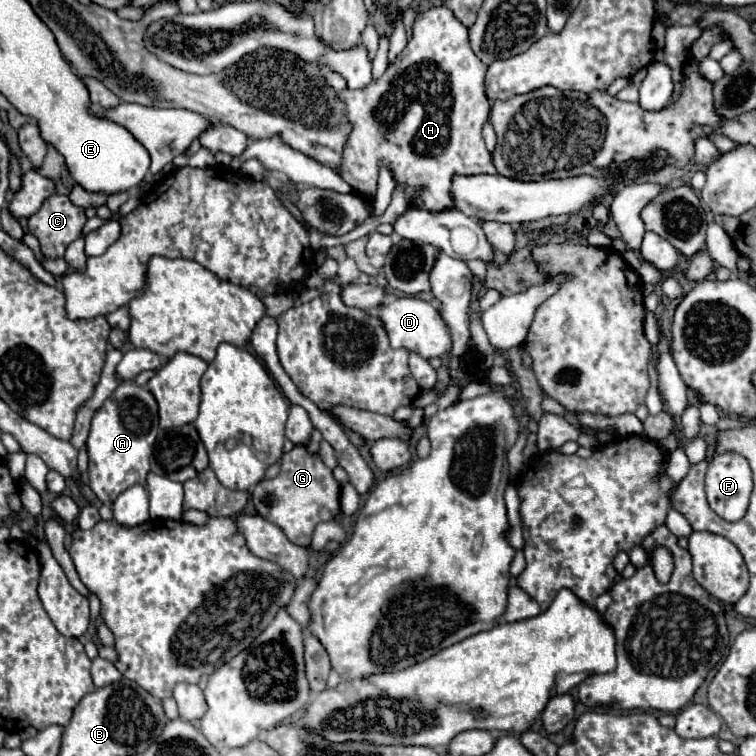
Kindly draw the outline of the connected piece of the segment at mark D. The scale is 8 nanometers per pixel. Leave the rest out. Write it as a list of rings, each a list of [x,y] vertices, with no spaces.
[[[418,297],[388,299],[378,309],[378,315],[384,321],[384,327],[390,335],[390,345],[394,349],[404,347],[408,351],[414,351],[414,353],[422,355],[424,359],[442,357],[442,355],[450,353],[450,349],[452,349],[452,335],[448,333],[448,325],[430,301],[424,301],[424,299],[418,299]]]

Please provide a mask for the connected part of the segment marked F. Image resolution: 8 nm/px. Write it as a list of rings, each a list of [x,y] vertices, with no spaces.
[[[738,453],[716,455],[706,473],[708,505],[726,521],[738,521],[748,511],[752,471]]]

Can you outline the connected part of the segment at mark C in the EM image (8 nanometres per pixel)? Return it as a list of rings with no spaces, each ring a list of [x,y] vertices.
[[[50,195],[42,207],[28,217],[28,233],[40,241],[46,259],[64,257],[66,247],[80,237],[86,223],[82,207],[70,203],[66,195]]]

